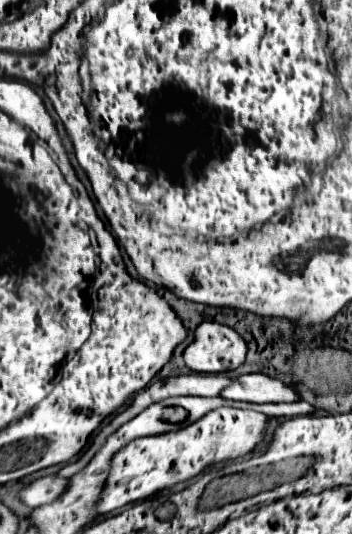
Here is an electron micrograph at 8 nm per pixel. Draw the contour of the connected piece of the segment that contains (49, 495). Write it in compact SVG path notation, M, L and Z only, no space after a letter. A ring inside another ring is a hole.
M48 475L48 477L40 477L28 485L24 485L18 493L18 499L28 505L28 507L38 507L38 505L46 505L50 501L54 501L58 495L64 493L68 481L58 477L58 475Z

